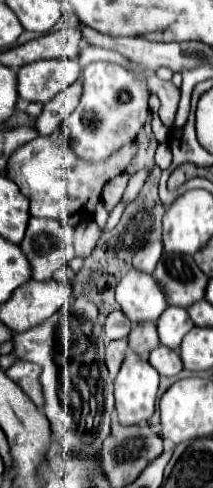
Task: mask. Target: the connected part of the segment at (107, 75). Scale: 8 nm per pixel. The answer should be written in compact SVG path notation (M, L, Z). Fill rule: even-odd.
M92 63L84 67L84 93L74 113L62 121L60 135L52 135L54 143L66 143L78 159L94 163L112 157L118 149L136 139L150 117L146 85L114 63Z

